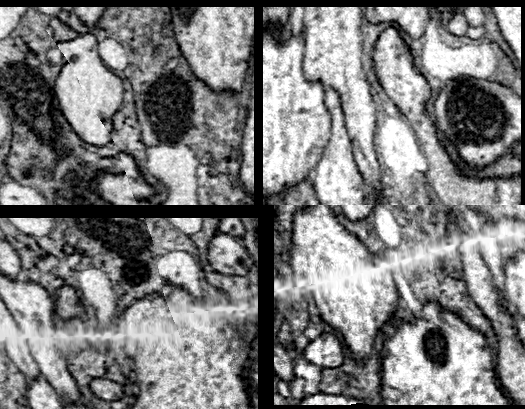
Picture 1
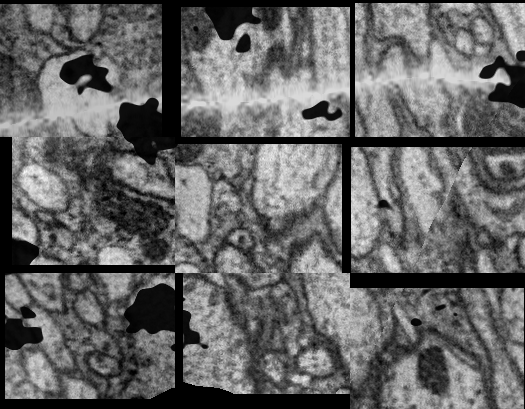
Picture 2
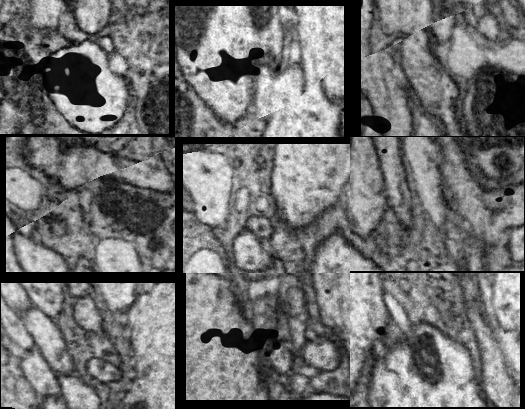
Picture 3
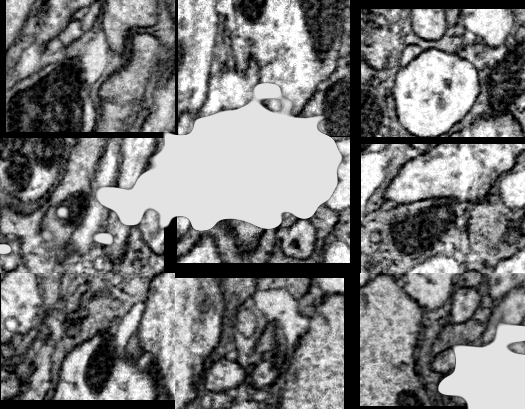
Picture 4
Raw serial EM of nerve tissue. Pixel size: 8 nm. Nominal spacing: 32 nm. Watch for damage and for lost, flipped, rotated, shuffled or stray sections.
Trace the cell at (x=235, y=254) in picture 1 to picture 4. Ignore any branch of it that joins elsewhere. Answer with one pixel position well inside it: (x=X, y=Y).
(x=299, y=244)

